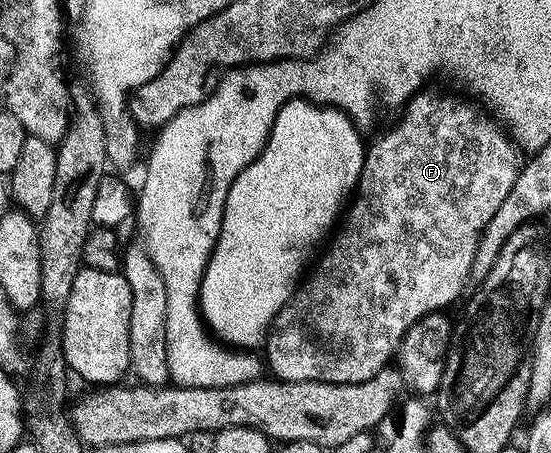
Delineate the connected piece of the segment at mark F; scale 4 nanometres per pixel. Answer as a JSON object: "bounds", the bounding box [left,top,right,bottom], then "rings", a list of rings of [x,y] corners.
{"bounds":[263,89,519,383],"rings":[[[425,89],[414,95],[400,112],[401,120],[390,131],[383,132],[373,144],[370,142],[366,146],[361,175],[357,179],[357,185],[348,200],[347,210],[335,234],[328,240],[329,248],[328,243],[324,248],[325,256],[312,264],[311,270],[300,280],[297,290],[285,302],[284,309],[274,317],[273,326],[269,328],[263,344],[263,352],[265,351],[264,358],[267,360],[268,370],[270,367],[274,371],[270,372],[278,380],[287,383],[291,381],[362,383],[375,377],[375,373],[390,366],[391,360],[396,356],[397,347],[403,341],[405,331],[411,329],[425,315],[449,309],[447,307],[456,301],[465,283],[470,282],[469,274],[475,261],[475,249],[479,249],[479,241],[487,225],[491,225],[491,217],[495,217],[495,212],[499,210],[499,205],[503,205],[507,193],[511,193],[511,185],[515,185],[515,177],[519,170],[519,162],[517,163],[519,151],[513,140],[495,122],[492,114],[486,113],[476,102],[460,94],[440,95],[437,91],[429,90]]]}

